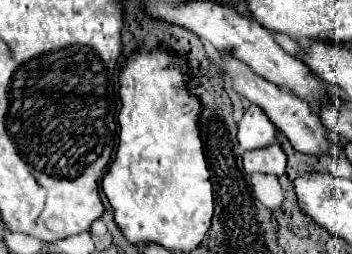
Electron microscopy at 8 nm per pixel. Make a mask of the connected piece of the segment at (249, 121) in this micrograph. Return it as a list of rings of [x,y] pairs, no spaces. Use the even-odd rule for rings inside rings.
[[[251,105],[243,119],[239,121],[239,145],[243,151],[249,149],[259,149],[265,145],[271,145],[275,141],[275,125],[269,121],[269,117],[259,109],[257,105]]]

